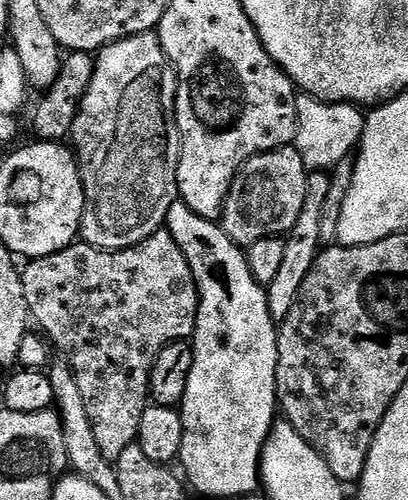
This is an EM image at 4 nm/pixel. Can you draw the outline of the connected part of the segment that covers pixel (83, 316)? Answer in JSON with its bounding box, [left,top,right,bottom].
[22,229,200,460]

